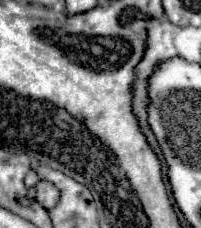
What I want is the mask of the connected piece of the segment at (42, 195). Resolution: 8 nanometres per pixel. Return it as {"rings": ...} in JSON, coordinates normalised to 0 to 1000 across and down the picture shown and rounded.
{"rings":[[[184,798],[184,886],[214,904],[214,912],[264,912],[294,877],[294,833],[244,807],[244,798]]]}

